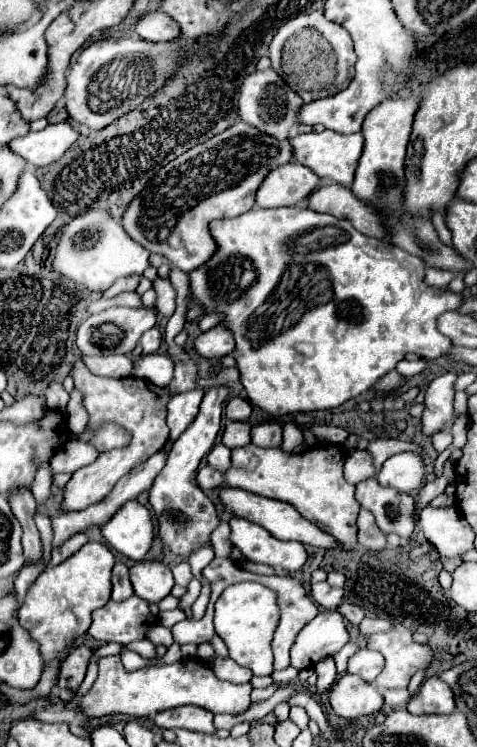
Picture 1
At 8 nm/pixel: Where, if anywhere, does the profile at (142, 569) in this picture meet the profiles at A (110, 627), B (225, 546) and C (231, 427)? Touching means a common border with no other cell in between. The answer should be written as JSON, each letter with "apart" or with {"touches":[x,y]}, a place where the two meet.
{"A":{"touches":[141,598]},"B":"apart","C":"apart"}

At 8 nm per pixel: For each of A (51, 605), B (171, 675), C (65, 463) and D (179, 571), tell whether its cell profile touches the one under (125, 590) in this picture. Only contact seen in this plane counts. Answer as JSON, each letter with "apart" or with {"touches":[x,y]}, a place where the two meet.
{"A":{"touches":[111,581]},"B":"apart","C":"apart","D":"apart"}

